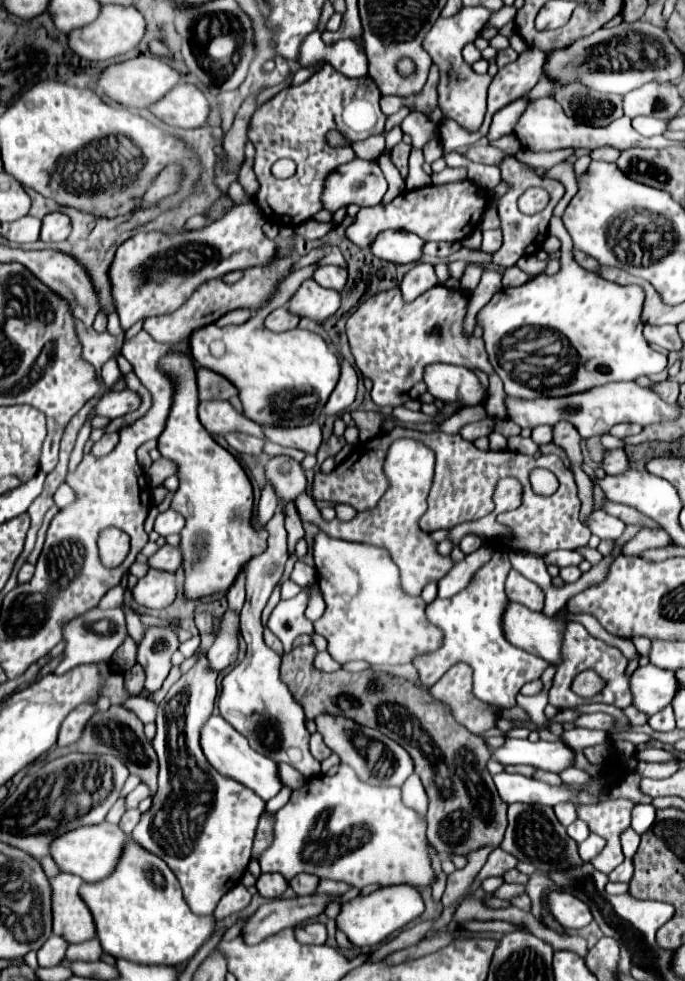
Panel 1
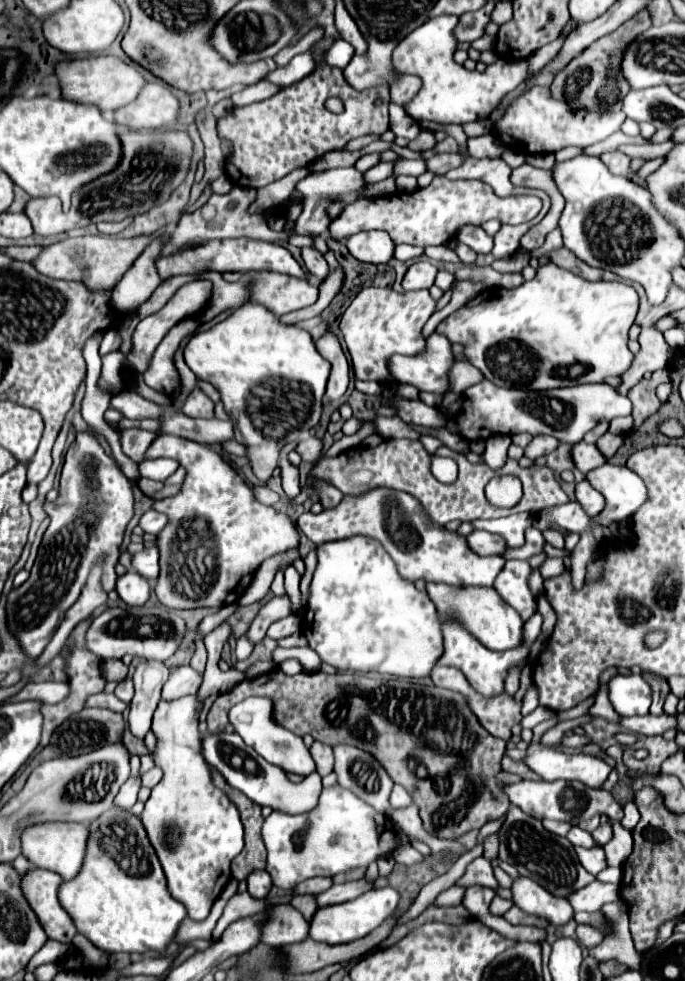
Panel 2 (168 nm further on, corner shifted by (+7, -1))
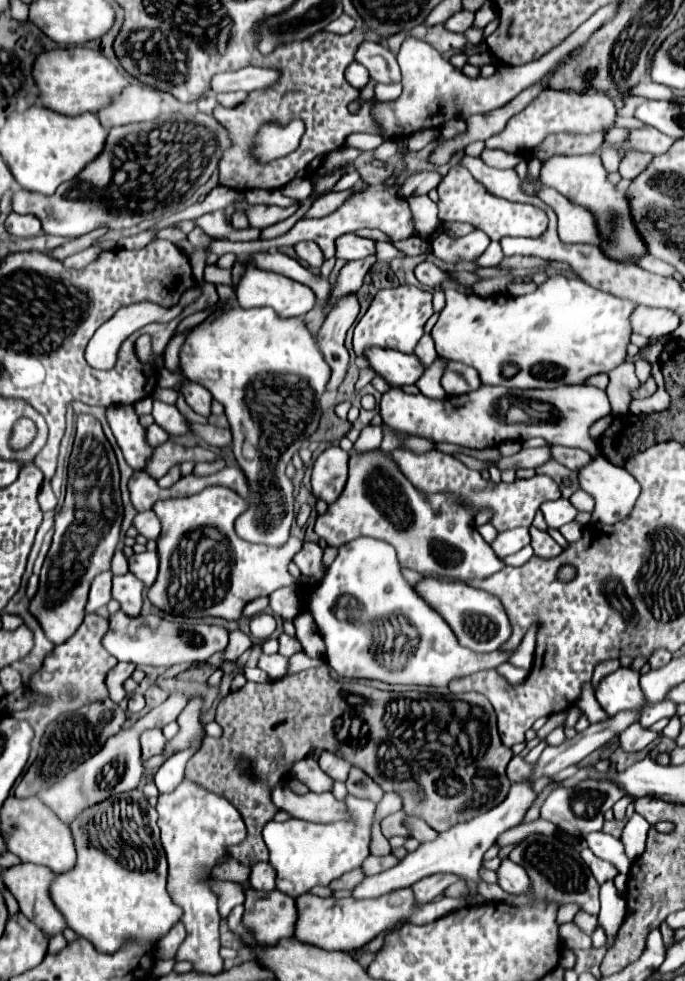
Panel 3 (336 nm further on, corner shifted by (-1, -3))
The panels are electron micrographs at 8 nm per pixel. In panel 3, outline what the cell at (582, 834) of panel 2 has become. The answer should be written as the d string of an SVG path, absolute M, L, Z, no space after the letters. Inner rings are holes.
M594 832L594 834L586 836L586 842L598 858L608 860L610 864L614 864L616 870L620 870L620 874L628 874L630 860L624 852L624 844L618 838L610 836L610 834L604 834L604 832Z

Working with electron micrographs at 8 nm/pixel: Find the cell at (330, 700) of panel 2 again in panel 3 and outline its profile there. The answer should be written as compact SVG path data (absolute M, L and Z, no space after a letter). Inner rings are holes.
M318 666L268 684L246 682L240 692L220 700L216 722L224 728L224 734L220 738L204 738L202 748L188 760L184 778L226 798L242 814L248 836L240 844L230 846L228 854L248 866L258 860L268 860L262 828L278 812L272 802L274 786L284 782L284 778L290 780L292 764L306 758L316 748L328 750L360 768L374 778L384 792L400 794L402 810L408 816L422 818L436 832L446 832L450 826L494 808L506 798L512 786L506 776L506 766L514 754L500 742L494 708L478 692L446 696L426 692L382 692L360 682L338 682L330 676L326 666Z

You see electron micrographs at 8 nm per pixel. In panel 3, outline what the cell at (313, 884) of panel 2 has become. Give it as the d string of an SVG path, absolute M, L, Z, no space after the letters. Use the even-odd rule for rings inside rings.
M354 868L354 870L346 872L342 878L334 880L334 882L330 884L330 888L332 888L332 890L354 890L364 878L366 878L364 870L362 870L362 868Z

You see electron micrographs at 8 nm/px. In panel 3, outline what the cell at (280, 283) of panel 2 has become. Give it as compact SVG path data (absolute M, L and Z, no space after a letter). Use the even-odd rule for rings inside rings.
M248 266L238 288L236 288L236 296L238 296L238 304L242 308L274 308L278 316L282 318L290 318L290 316L304 316L314 304L314 294L310 288L306 288L304 284L300 282L294 282L282 274L276 274L276 272L266 272L266 270L260 270L256 266Z

